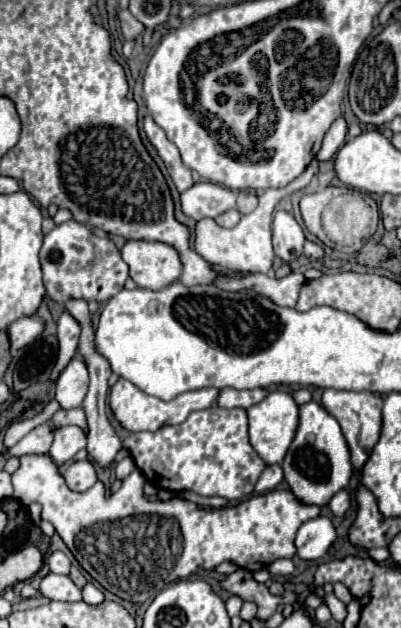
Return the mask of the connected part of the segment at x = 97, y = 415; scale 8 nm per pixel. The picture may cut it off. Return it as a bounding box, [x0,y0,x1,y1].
[65,300,121,470]

